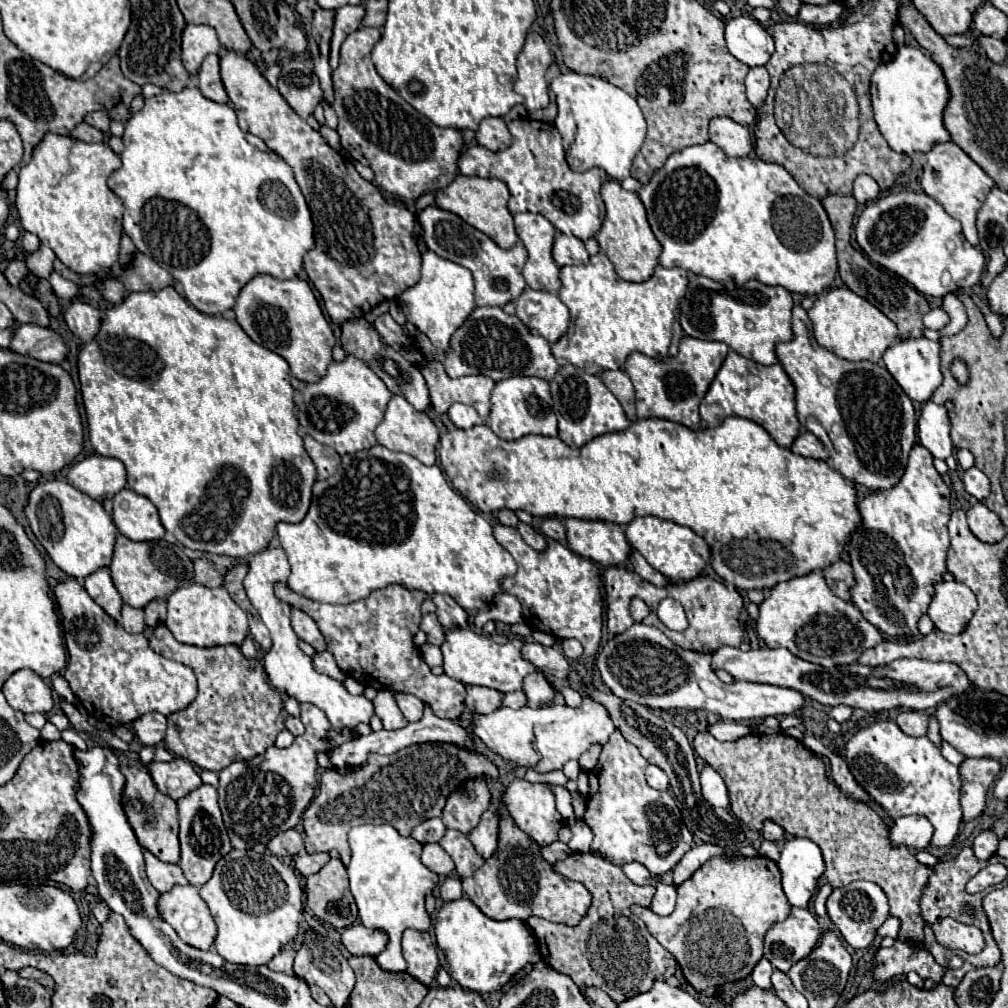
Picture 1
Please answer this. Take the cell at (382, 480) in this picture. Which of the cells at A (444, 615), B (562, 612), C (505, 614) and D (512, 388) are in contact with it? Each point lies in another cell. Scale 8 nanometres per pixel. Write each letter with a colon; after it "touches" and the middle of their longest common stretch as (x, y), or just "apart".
A: touches (452, 599)
B: touches (508, 551)
C: touches (489, 605)
D: apart

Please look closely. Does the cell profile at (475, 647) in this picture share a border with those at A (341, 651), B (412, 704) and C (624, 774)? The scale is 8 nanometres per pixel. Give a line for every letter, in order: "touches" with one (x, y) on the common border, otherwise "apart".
A: touches (455, 679)
B: apart
C: apart

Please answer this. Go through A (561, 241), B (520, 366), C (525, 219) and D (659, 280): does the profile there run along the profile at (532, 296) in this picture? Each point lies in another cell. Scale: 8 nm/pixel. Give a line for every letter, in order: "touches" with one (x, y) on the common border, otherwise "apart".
A: apart
B: touches (530, 330)
C: touches (540, 290)
D: touches (569, 318)

